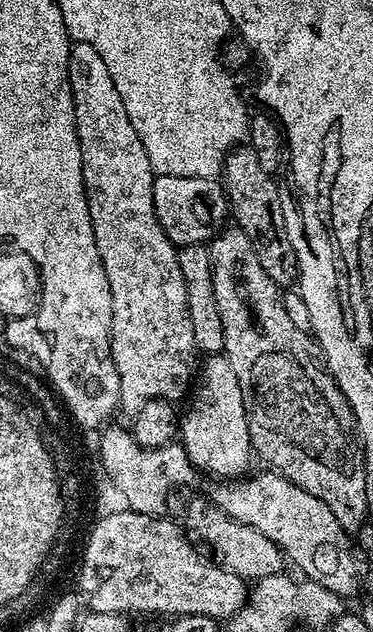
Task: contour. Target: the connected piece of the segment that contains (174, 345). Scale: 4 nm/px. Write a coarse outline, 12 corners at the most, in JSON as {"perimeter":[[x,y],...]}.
{"perimeter":[[68,51],[119,398],[178,401],[198,350],[152,164],[102,55]]}

